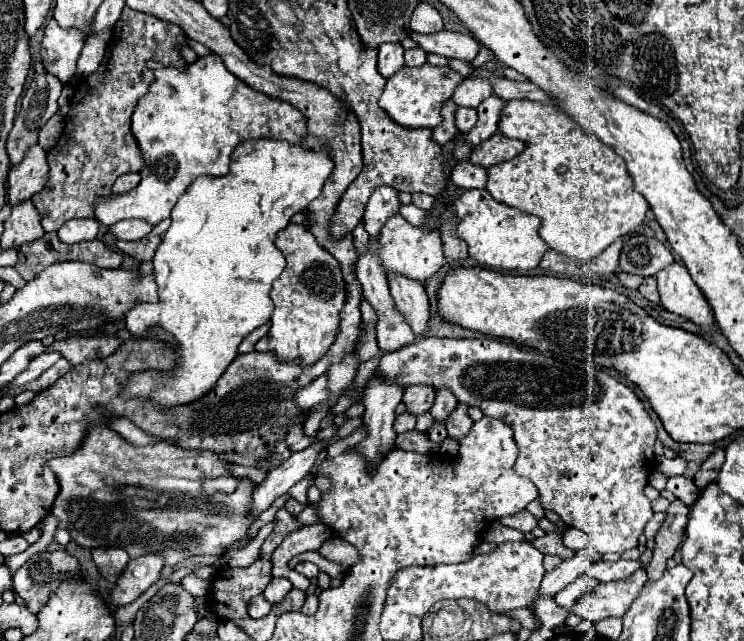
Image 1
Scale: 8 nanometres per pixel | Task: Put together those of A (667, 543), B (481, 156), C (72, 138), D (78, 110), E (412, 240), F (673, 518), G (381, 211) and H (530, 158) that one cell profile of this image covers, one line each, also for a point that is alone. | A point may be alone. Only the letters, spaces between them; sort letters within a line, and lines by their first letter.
A F
B
C D
E
G
H

